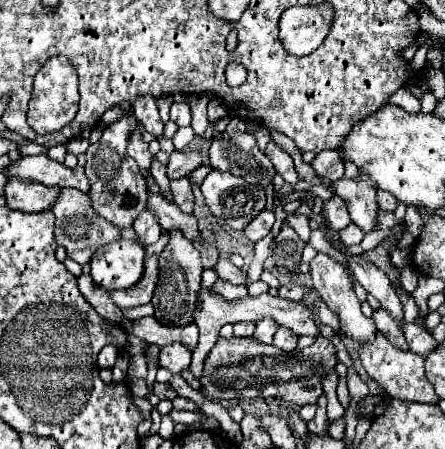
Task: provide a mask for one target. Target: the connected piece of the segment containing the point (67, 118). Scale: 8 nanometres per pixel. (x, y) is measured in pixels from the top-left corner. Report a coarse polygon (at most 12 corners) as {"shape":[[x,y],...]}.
{"shape":[[52,57],[38,71],[28,125],[38,135],[78,111],[76,69]]}

